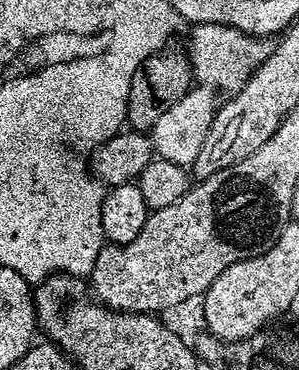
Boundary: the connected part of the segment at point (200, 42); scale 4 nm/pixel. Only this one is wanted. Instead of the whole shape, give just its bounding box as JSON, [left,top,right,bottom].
[189,23,273,93]

